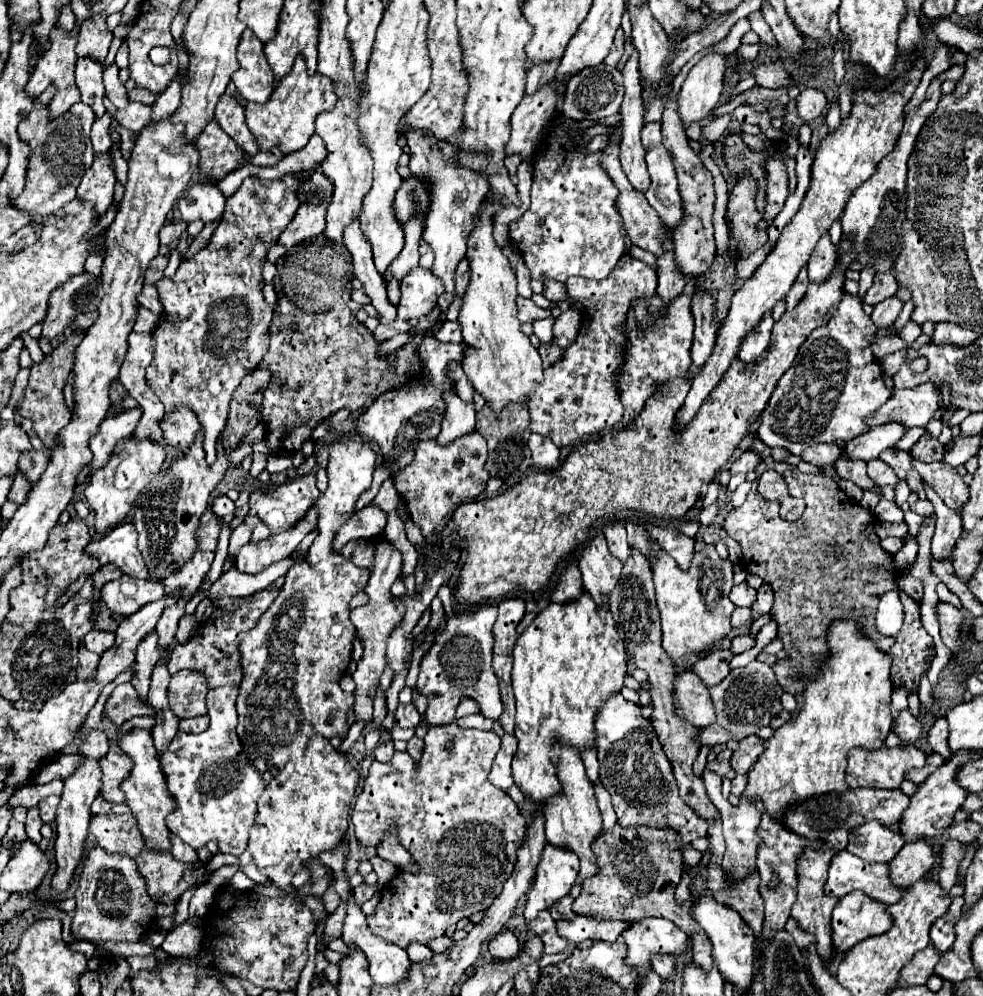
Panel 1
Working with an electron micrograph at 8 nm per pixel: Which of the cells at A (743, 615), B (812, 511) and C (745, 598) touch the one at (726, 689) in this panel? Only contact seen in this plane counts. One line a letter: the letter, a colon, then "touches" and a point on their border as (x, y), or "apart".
A: apart
B: touches (777, 679)
C: apart

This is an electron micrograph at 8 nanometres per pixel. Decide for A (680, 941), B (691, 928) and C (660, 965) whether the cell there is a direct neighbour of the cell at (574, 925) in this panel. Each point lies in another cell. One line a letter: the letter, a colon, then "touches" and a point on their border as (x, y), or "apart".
A: touches (624, 929)
B: touches (603, 918)
C: apart

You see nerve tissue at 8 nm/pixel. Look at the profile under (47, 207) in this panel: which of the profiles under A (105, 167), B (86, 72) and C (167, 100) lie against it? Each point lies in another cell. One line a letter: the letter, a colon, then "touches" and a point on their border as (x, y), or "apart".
A: touches (83, 174)
B: touches (91, 107)
C: apart

